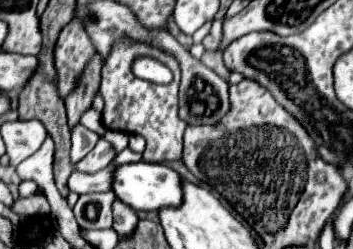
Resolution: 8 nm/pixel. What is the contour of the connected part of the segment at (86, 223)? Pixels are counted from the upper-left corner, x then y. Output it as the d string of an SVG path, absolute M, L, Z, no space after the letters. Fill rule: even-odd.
M112 192L86 194L74 206L74 216L80 228L112 228Z

